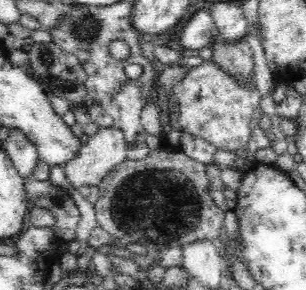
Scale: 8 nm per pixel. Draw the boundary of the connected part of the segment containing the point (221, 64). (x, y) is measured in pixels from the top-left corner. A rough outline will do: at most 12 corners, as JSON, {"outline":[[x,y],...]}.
{"outline":[[245,39],[213,42],[211,60],[239,87],[251,87],[255,64]]}

